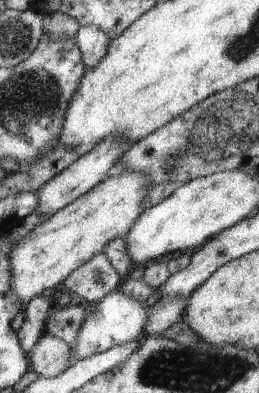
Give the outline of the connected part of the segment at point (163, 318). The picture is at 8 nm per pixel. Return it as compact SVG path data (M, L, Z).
M162 298L149 307L145 335L158 336L165 329L183 320L183 313L187 304L184 298Z

